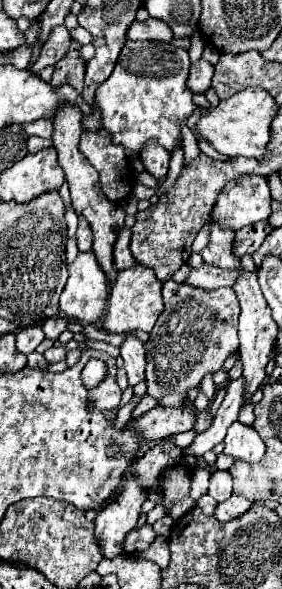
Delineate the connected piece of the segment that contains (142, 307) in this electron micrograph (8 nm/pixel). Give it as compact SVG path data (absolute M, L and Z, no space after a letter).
M134 264L128 270L120 270L116 274L116 280L110 284L110 298L108 298L108 310L102 328L112 334L134 334L138 330L150 332L158 312L162 312L162 282L156 278L152 268L146 268L142 264Z

